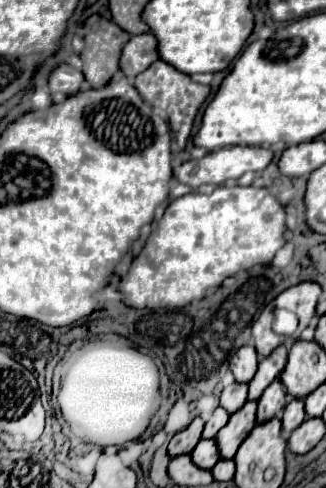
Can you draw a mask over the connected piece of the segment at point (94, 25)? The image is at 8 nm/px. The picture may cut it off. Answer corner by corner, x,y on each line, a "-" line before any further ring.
91,17
87,23
89,23
89,29
85,29
87,49
81,53
83,73
85,73
85,81
91,87
99,89
99,87
105,87
119,73
121,51
123,51
123,45
131,39
131,35
127,31
123,31
119,25
115,25
113,21
103,19
103,17

